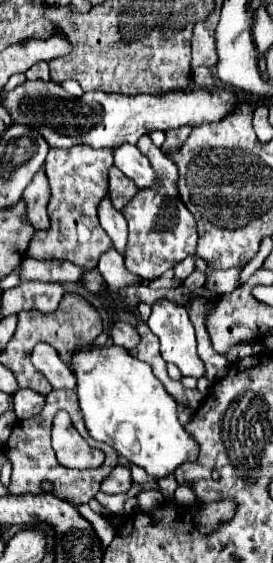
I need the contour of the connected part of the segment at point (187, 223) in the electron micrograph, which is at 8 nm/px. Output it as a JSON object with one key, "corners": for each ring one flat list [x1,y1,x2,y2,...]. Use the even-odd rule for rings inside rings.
{"corners":[[142,136,136,144,140,152,150,160,156,182,148,188,138,188,132,200,122,208,122,214,128,222,128,244,126,244,126,268,140,276,142,280,156,280,160,274,170,270,184,256,194,254,194,244,198,240,196,220,184,206,178,194,178,168,170,156,166,156,150,136]]}

